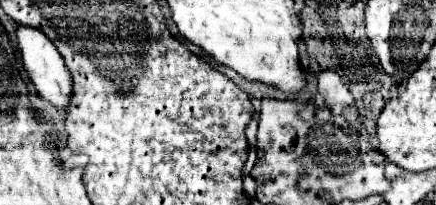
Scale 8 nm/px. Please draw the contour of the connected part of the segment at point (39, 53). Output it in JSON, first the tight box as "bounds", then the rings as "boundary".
{"bounds":[16,23,72,109],"boundary":[[[16,23],[16,41],[18,41],[20,53],[22,53],[24,69],[26,69],[28,77],[30,77],[38,97],[44,99],[44,101],[50,101],[58,109],[66,109],[70,93],[72,93],[72,79],[70,79],[70,73],[68,73],[68,69],[64,65],[64,59],[56,51],[54,43],[40,29],[26,27],[26,25],[20,25],[20,23]]]}

